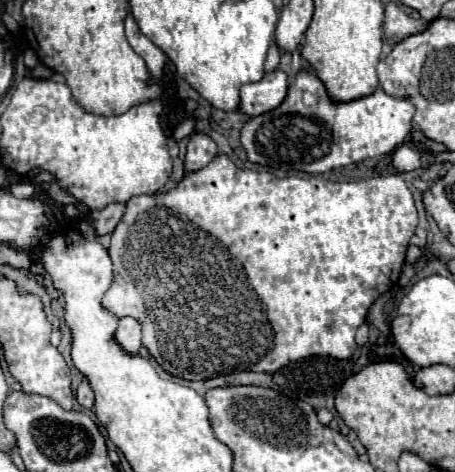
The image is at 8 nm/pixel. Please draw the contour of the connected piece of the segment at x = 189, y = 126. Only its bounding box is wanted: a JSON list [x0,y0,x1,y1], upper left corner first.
[173,118,195,141]

